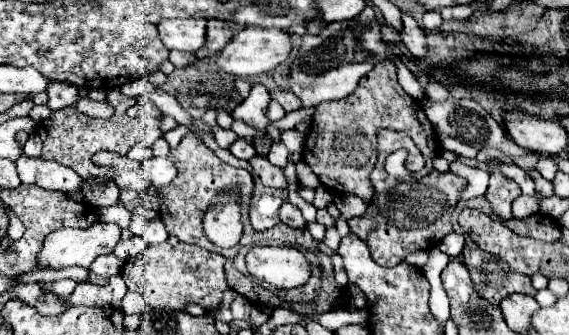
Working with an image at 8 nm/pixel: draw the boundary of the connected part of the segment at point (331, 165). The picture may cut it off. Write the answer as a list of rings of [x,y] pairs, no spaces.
[[[390,60],[378,62],[370,74],[360,78],[358,88],[350,96],[316,106],[312,114],[312,128],[304,142],[304,162],[332,192],[356,194],[370,202],[374,194],[368,176],[376,164],[376,134],[382,126],[394,126],[410,138],[418,138],[418,148],[426,160],[422,174],[432,172],[432,158],[438,152],[434,128],[430,126],[420,102],[410,98],[398,84],[396,66]]]

